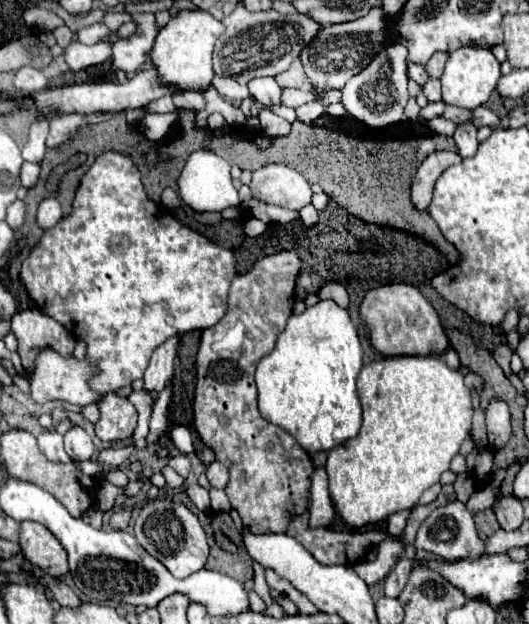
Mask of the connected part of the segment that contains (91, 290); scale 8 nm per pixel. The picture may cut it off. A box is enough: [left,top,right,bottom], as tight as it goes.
[20,151,234,395]

